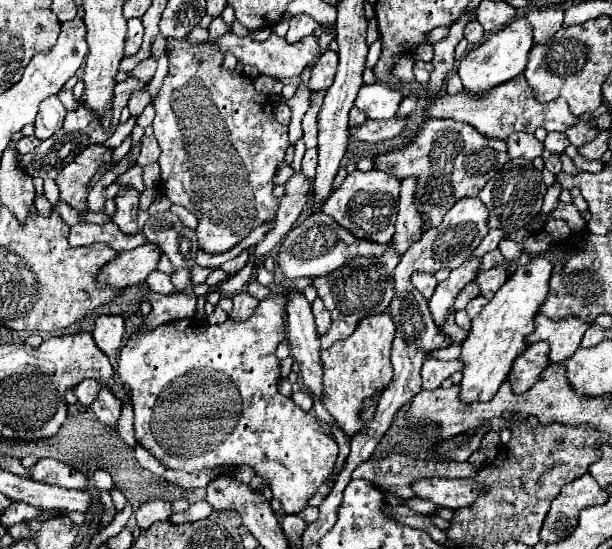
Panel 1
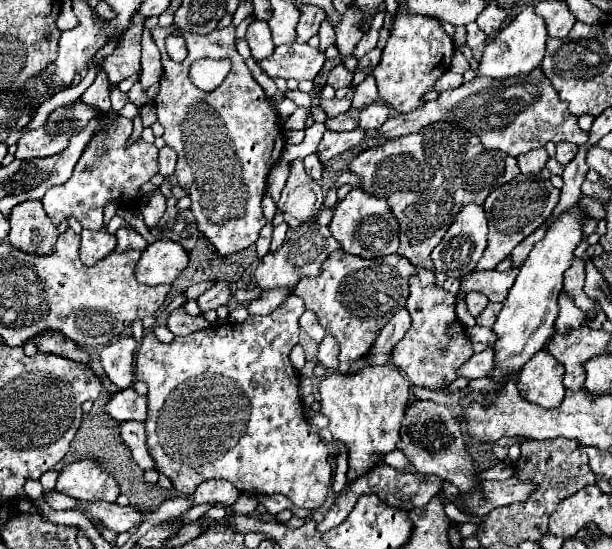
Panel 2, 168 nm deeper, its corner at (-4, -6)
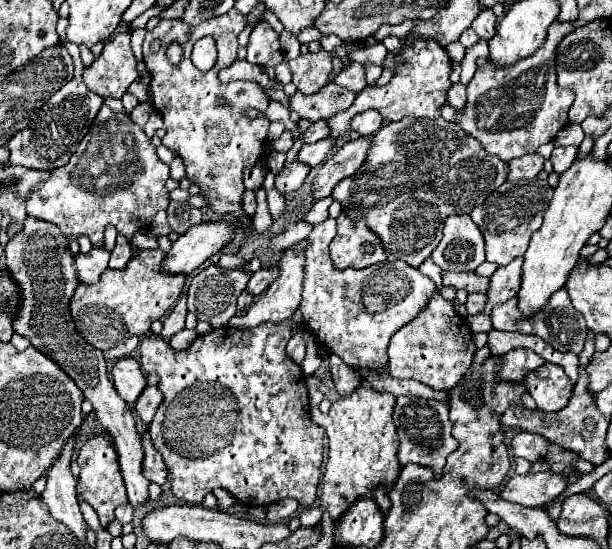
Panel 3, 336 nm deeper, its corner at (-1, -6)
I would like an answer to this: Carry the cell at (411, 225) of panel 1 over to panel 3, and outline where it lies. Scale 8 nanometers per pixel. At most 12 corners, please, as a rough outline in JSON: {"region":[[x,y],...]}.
{"region":[[437,291],[389,343],[389,373],[451,389],[475,353]]}

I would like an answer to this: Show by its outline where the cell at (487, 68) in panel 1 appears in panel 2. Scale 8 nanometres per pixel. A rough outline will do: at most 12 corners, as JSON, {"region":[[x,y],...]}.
{"region":[[522,9],[488,41],[478,75],[528,75],[542,63],[546,21]]}

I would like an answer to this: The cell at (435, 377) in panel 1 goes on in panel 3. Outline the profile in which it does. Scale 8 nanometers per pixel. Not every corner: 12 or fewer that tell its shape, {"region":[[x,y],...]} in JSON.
{"region":[[531,349],[499,355],[497,379],[521,381],[545,363]]}

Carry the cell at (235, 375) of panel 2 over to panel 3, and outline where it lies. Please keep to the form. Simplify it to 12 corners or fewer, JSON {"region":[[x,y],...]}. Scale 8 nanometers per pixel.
{"region":[[293,319],[141,339],[177,499],[315,503]]}

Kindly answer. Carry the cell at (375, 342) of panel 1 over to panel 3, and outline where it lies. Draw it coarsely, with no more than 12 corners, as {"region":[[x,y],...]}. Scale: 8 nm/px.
{"region":[[361,381],[329,413],[321,511],[395,483],[395,397]]}

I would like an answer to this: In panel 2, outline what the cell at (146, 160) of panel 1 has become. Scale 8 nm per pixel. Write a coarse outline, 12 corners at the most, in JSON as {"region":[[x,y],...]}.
{"region":[[162,147],[158,155],[160,175],[168,177],[176,167],[176,153]]}

